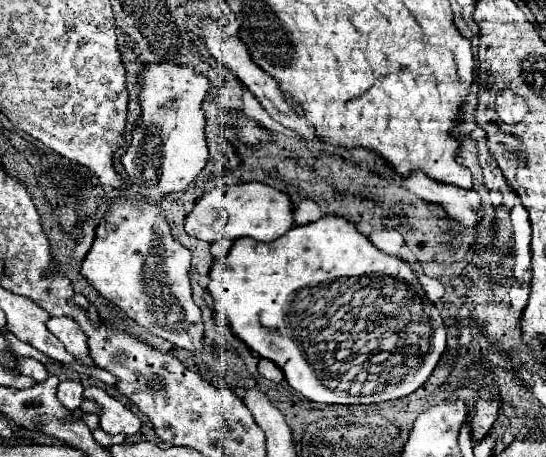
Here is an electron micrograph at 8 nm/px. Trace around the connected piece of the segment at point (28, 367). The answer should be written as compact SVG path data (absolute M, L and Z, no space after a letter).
M20 357L20 359L18 359L18 367L20 367L20 371L22 371L24 375L32 377L32 379L38 381L38 383L42 383L42 381L48 379L46 367L44 367L42 363L34 361L34 359L24 359L24 357Z

